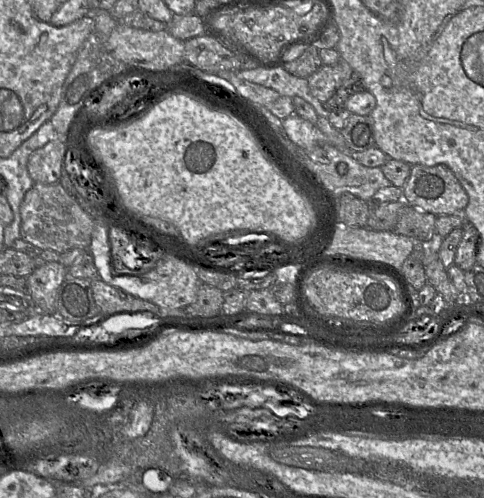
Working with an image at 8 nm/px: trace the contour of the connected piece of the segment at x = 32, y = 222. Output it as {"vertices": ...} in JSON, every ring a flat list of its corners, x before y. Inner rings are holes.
{"vertices":[[59,182,54,184,35,183,26,192,20,204,20,216,21,239,41,250,53,250,59,254,72,248,88,249,95,227,95,220,80,207,77,201,64,190]]}

